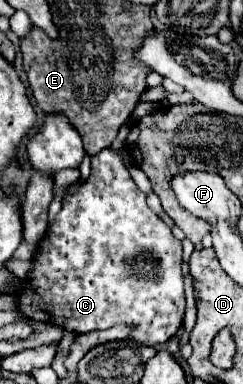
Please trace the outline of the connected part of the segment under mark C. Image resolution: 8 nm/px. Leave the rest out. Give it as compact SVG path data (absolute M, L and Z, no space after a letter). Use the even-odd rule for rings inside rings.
M129 125L121 129L111 147L91 157L89 179L75 195L65 197L61 211L37 247L29 283L19 293L19 311L35 321L47 321L75 333L109 329L117 323L133 323L137 325L137 331L133 333L135 341L143 345L159 345L177 333L185 313L181 271L183 247L181 241L173 237L171 229L147 207L145 195L129 175L123 157L119 155L127 135Z

